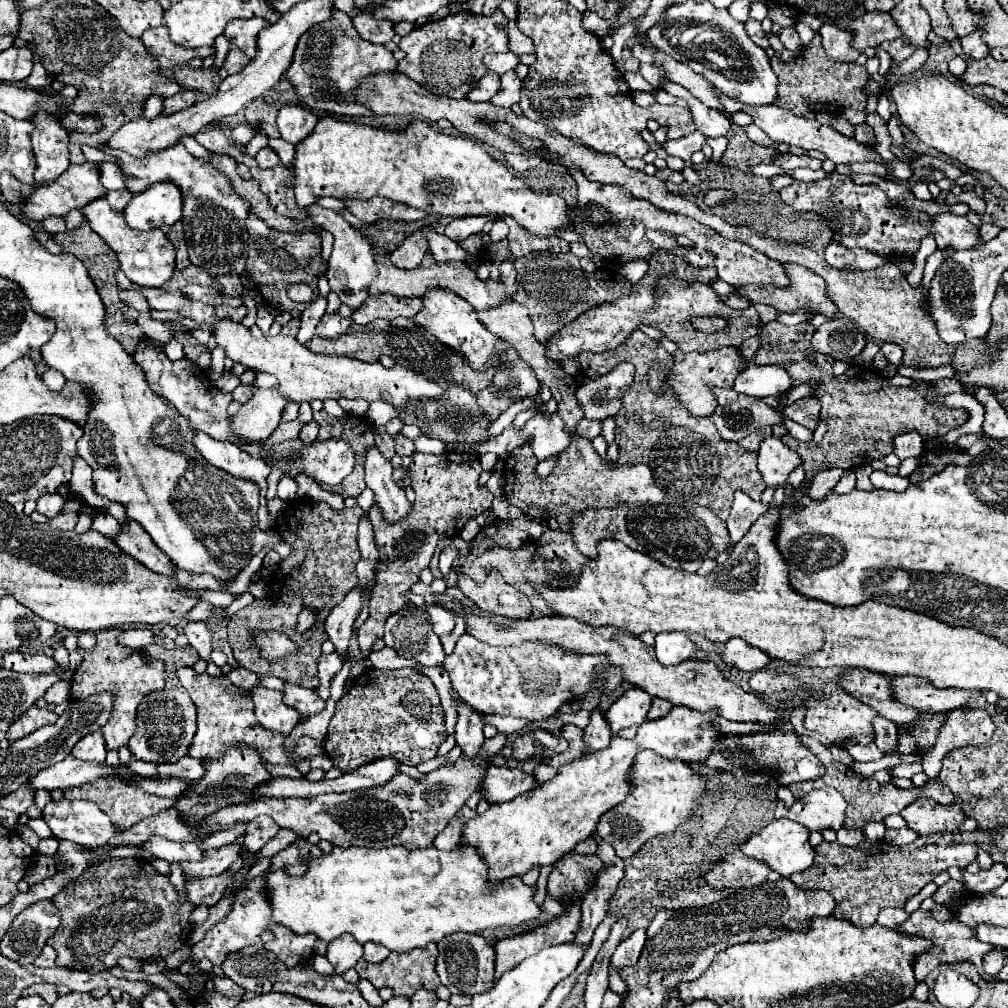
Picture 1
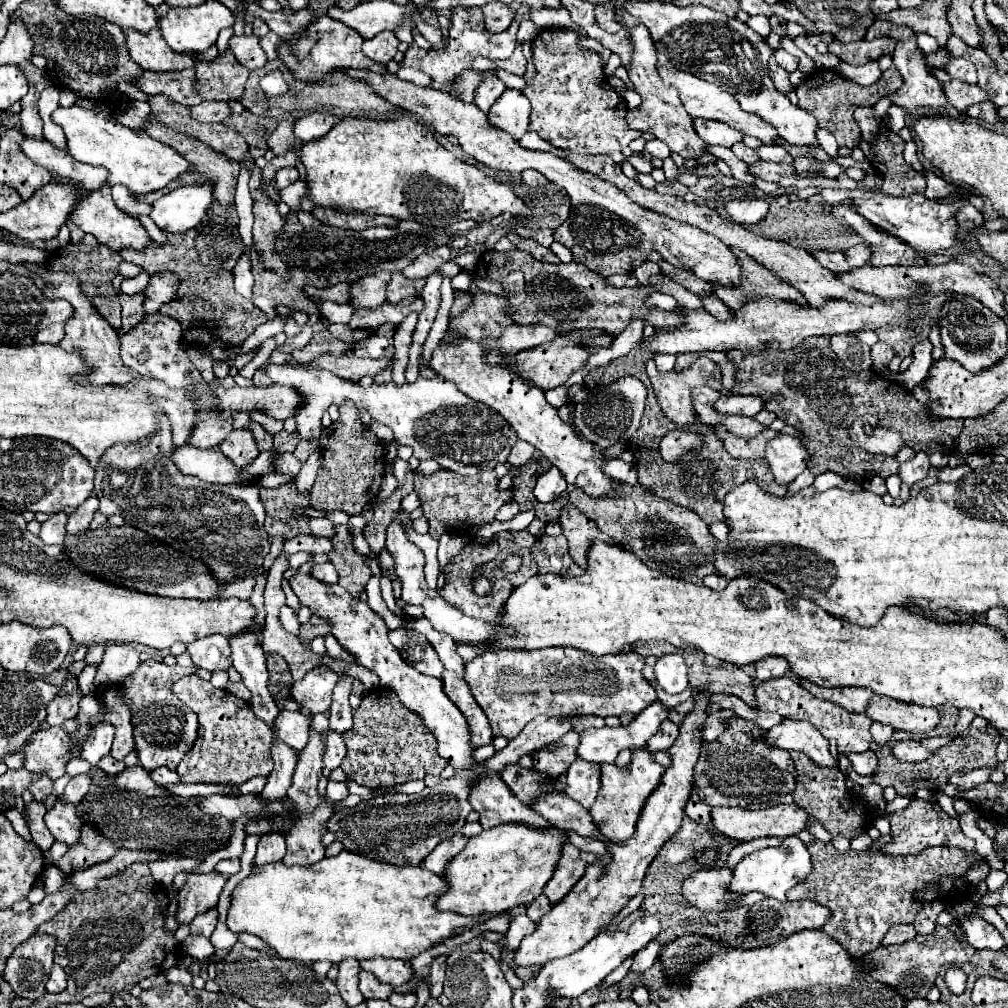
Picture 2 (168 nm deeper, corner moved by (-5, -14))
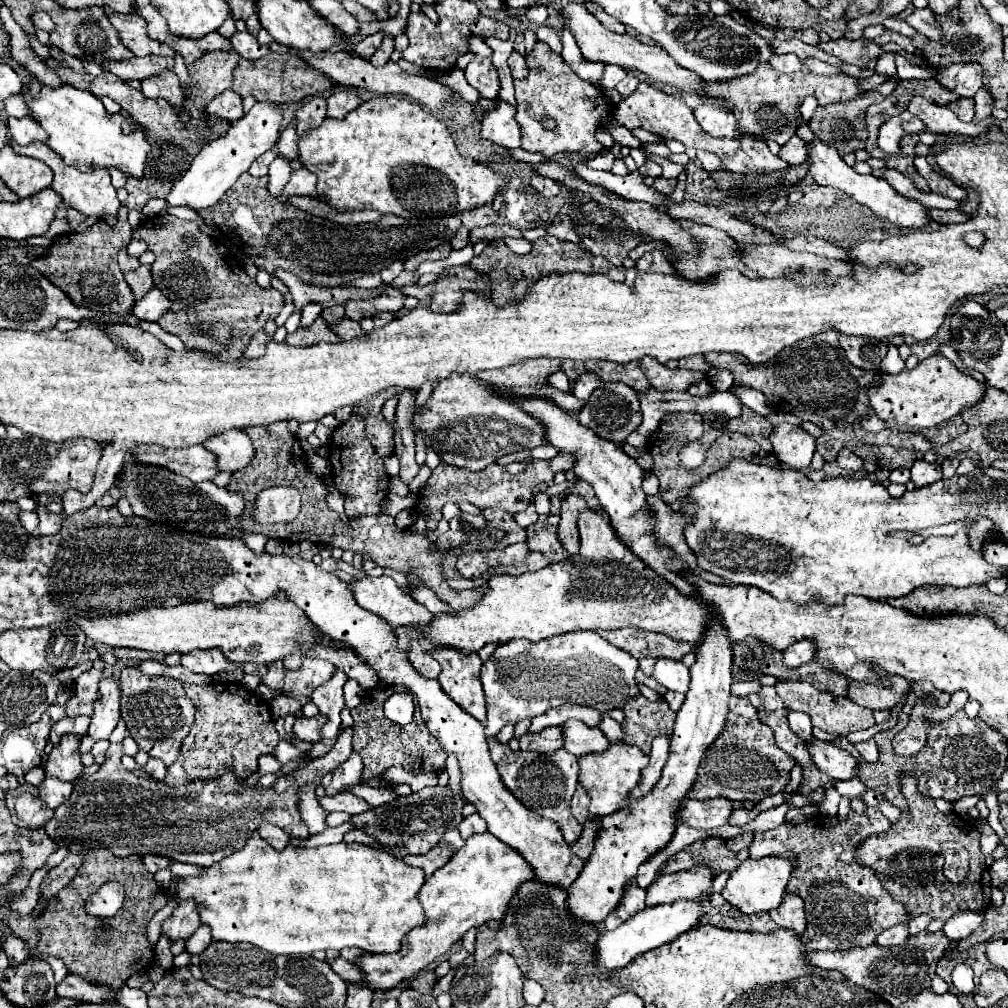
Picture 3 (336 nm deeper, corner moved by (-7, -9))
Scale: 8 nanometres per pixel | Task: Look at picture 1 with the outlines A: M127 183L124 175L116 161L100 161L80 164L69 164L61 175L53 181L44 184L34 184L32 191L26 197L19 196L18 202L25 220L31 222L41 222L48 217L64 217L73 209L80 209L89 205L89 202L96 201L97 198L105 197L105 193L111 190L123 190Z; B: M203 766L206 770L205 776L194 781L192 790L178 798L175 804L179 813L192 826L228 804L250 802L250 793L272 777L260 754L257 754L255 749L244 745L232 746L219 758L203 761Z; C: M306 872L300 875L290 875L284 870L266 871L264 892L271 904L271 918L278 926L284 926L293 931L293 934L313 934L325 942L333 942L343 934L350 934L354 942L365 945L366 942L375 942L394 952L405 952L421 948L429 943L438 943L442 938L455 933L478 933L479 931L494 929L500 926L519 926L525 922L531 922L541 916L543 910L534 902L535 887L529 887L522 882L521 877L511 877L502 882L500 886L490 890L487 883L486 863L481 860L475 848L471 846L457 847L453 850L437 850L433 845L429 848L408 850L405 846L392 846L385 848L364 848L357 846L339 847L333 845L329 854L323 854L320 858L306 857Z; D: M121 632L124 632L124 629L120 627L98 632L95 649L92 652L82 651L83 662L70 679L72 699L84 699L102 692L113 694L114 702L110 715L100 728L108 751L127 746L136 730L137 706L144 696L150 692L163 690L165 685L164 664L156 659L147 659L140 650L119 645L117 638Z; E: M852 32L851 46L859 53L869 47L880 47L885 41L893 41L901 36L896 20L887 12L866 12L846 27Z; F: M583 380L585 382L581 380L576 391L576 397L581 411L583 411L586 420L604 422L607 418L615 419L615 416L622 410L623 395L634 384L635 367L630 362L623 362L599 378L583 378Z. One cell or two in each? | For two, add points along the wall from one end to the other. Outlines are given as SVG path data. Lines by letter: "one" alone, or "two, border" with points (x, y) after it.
A: two, border (97, 163), (99, 181), (107, 191)
B: one
C: one
D: one
E: one
F: one

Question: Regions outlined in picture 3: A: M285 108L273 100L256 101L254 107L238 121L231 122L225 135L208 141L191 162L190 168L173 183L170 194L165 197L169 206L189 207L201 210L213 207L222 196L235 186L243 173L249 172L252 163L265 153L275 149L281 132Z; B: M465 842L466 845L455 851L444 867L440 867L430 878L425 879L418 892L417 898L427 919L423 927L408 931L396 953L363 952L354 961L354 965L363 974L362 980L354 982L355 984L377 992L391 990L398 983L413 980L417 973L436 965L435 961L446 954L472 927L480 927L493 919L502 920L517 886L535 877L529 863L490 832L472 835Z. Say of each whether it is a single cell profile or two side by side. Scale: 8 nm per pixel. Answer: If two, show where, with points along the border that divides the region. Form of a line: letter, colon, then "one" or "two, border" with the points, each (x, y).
A: one
B: one

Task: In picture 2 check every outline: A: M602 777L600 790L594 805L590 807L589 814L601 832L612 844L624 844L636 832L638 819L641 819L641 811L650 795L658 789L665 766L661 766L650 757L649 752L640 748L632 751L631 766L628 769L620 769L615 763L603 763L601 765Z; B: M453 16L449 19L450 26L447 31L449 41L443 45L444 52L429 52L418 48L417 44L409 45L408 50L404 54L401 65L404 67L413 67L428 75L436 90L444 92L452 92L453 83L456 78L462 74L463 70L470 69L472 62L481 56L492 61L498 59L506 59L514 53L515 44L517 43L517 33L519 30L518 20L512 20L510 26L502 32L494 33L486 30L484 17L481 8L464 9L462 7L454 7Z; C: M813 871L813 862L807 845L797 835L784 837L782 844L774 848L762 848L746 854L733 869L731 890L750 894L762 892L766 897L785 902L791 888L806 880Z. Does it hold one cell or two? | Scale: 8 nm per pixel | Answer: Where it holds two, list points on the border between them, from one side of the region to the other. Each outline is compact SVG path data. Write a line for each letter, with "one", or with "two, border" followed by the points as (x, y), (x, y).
A: one
B: one
C: one

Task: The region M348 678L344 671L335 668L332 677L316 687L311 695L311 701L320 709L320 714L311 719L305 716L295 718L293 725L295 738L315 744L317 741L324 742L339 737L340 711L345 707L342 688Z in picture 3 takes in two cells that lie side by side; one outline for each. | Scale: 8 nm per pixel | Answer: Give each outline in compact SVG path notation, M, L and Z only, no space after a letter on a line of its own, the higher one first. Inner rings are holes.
M335 668L332 677L326 683L321 683L311 695L311 701L320 709L319 713L327 716L328 722L321 730L321 741L334 740L339 737L341 723L340 711L344 709L344 683L348 681L344 671Z
M319 714L314 718L308 719L305 716L295 718L293 725L293 734L295 738L305 742L316 743L321 741L321 730L324 725L328 722L327 716Z

